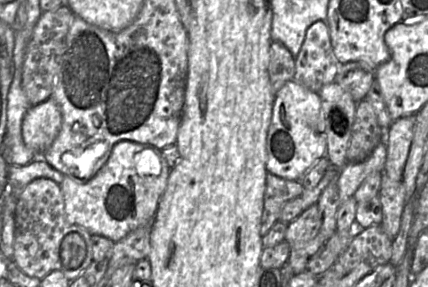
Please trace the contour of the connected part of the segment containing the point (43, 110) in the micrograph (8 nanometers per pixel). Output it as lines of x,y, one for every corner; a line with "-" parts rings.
51,97
31,106
22,121
24,144
36,154
44,153
57,137
61,124
60,108

